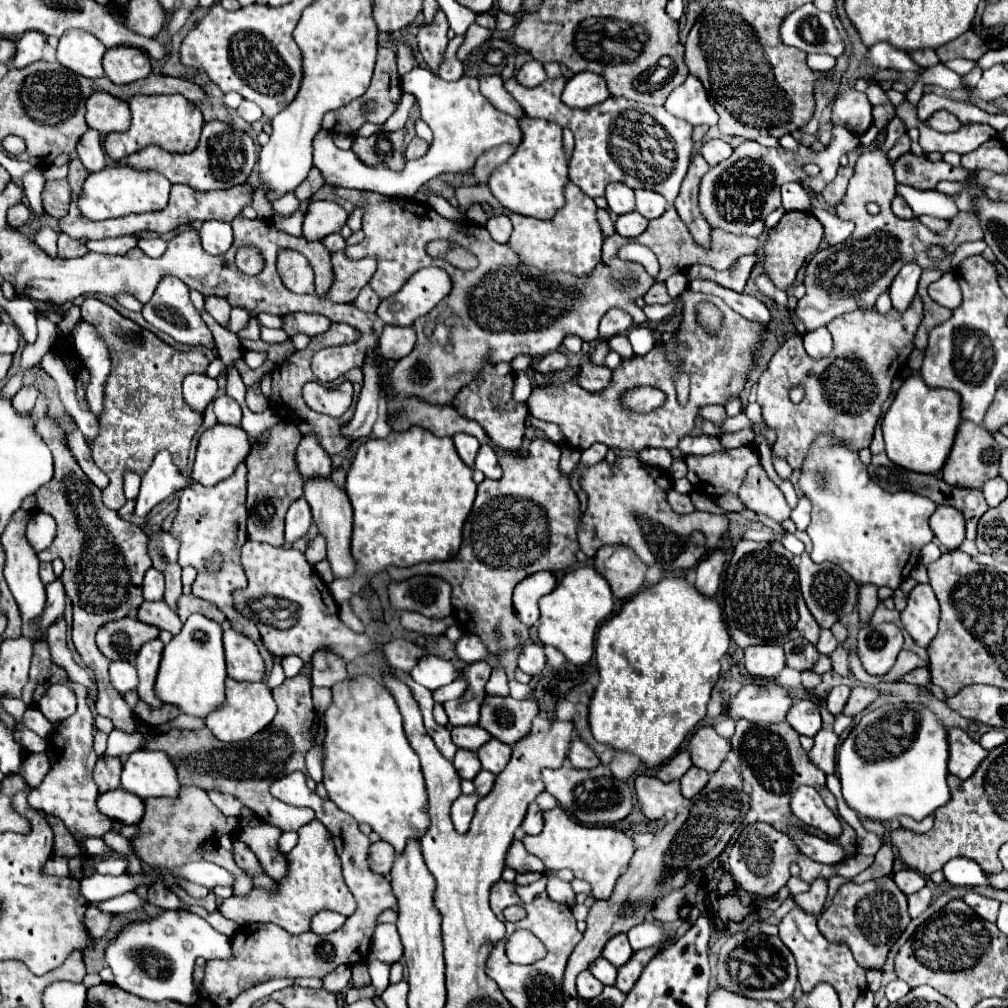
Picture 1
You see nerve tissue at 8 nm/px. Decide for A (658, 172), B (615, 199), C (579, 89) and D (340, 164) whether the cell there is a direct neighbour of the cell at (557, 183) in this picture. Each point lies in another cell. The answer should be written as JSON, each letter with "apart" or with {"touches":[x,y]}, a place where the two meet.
{"A":{"touches":[544,119]},"B":"apart","C":"apart","D":{"touches":[521,131]}}

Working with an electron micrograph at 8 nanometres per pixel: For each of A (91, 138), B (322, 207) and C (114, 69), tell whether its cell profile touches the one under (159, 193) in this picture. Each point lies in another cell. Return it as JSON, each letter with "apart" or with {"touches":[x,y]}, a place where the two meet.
{"A":{"touches":[98,170]},"B":"apart","C":"apart"}

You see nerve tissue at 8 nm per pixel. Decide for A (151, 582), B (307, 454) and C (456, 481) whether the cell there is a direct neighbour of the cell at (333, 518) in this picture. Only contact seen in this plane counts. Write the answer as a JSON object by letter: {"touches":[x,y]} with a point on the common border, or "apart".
{"A":"apart","B":{"touches":[316,476]},"C":{"touches":[350,537]}}

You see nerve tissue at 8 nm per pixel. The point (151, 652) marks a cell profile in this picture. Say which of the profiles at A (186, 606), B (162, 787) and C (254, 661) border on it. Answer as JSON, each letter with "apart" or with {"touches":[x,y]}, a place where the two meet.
{"A":"apart","B":"apart","C":"apart"}

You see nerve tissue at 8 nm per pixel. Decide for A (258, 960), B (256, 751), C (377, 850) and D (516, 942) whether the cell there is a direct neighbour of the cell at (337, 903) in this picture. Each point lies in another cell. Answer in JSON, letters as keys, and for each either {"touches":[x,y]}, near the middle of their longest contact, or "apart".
{"A":{"touches":[341,865]},"B":{"touches":[305,823]},"C":"apart","D":"apart"}

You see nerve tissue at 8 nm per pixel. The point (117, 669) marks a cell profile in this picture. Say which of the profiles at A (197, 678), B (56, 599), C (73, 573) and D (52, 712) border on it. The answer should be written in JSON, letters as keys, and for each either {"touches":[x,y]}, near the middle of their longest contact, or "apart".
{"A":"apart","B":"apart","C":{"touches":[110,680]},"D":"apart"}

